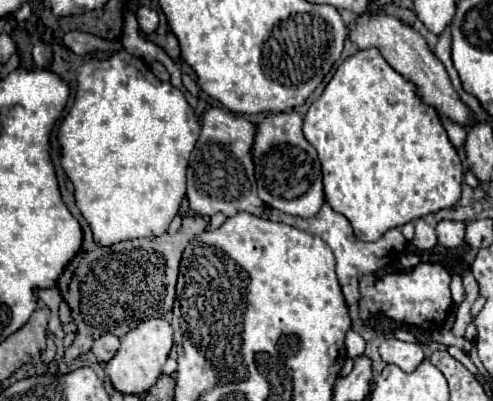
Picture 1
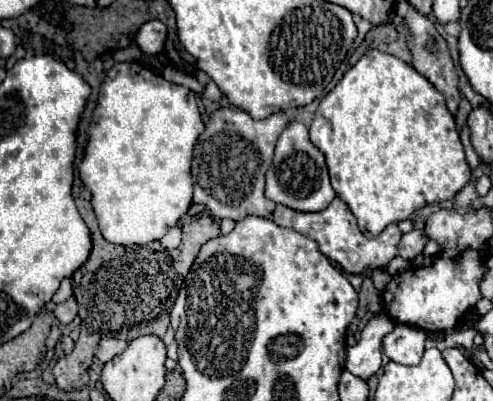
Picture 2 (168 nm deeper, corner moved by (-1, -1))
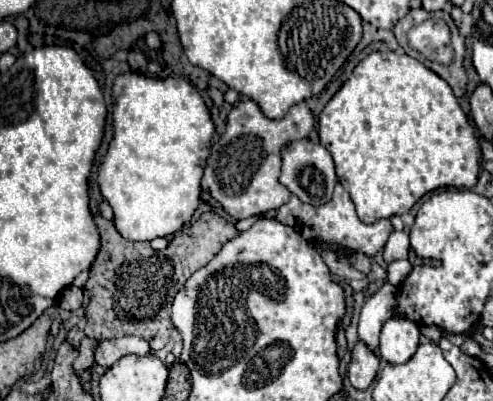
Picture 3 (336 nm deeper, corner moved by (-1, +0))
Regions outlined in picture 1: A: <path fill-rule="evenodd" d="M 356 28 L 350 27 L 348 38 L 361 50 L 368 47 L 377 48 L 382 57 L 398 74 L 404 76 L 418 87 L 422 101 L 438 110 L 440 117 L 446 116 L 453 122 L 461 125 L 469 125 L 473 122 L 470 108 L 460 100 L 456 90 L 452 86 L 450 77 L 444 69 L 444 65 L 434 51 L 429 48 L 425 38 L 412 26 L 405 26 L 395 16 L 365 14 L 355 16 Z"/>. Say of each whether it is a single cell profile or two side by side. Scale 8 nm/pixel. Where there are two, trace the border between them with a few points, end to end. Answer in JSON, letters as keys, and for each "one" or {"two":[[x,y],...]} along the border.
{"A":"one"}

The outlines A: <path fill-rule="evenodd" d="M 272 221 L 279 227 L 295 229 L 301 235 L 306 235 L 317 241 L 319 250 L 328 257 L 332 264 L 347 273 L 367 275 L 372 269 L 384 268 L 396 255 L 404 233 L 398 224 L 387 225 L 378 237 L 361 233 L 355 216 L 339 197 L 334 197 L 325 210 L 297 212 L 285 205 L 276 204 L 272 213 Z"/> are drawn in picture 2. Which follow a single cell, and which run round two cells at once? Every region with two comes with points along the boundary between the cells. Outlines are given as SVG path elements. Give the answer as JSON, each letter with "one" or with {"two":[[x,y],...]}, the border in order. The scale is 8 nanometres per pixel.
{"A":"one"}

